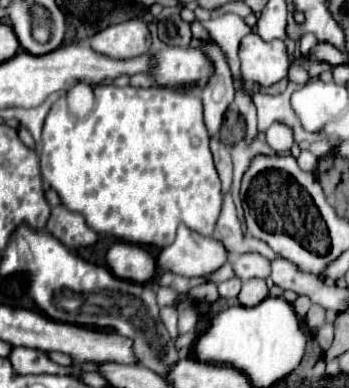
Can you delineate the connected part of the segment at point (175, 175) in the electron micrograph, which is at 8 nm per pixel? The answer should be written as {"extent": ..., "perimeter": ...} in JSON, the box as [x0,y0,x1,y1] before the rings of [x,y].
{"extent":[40,84,222,248],"perimeter":[[[98,84],[94,86],[94,110],[86,118],[78,118],[70,112],[66,96],[58,98],[54,106],[48,112],[48,118],[44,122],[44,132],[42,132],[42,152],[40,152],[40,172],[46,182],[46,186],[54,188],[56,194],[62,198],[62,204],[68,210],[80,212],[86,218],[86,224],[98,232],[98,234],[110,234],[116,238],[122,238],[130,244],[148,244],[148,246],[158,246],[164,248],[172,244],[176,238],[176,228],[180,224],[186,224],[188,228],[200,232],[202,236],[212,236],[220,210],[222,210],[222,184],[218,178],[218,172],[212,162],[212,154],[208,148],[208,130],[204,124],[204,110],[202,110],[202,100],[198,94],[180,94],[170,88],[134,88],[134,86],[114,86],[114,84]]]}

